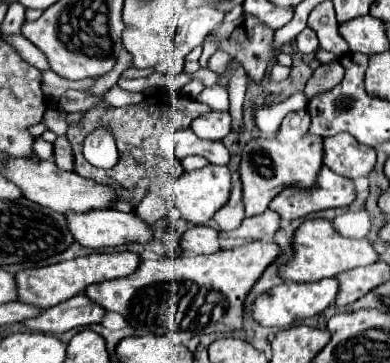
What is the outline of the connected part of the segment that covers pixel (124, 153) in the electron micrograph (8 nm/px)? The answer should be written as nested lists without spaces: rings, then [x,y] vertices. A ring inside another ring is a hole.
[[[189,100],[189,106],[185,108],[185,114],[177,114],[175,110],[167,110],[167,108],[159,108],[153,104],[135,104],[135,106],[125,106],[125,108],[91,108],[83,122],[79,126],[69,126],[67,130],[67,138],[71,138],[71,146],[75,152],[75,172],[79,176],[91,178],[99,184],[107,184],[113,190],[117,190],[117,210],[123,212],[131,212],[133,206],[145,196],[149,184],[153,182],[153,178],[159,176],[167,176],[169,180],[173,178],[181,178],[183,174],[183,166],[179,162],[179,158],[169,150],[169,136],[175,130],[183,130],[190,128],[191,123],[197,116],[207,114],[209,106]],[[97,128],[109,128],[115,134],[115,142],[121,150],[121,162],[111,168],[111,170],[103,170],[103,168],[95,168],[93,164],[85,162],[83,158],[83,140],[87,134],[91,134]]]

